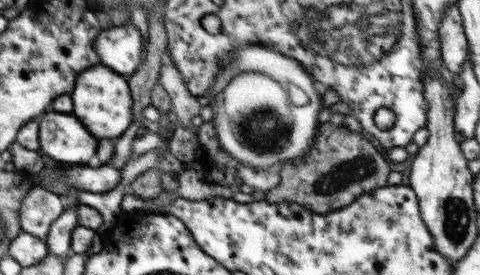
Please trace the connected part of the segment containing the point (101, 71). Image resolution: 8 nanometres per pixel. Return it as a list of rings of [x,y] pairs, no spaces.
[[[102,63],[84,69],[76,79],[70,94],[74,115],[80,115],[80,119],[84,119],[84,127],[96,139],[117,139],[130,127],[133,99],[127,80],[127,77],[116,73]]]

